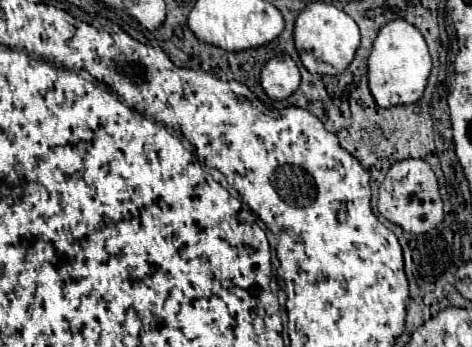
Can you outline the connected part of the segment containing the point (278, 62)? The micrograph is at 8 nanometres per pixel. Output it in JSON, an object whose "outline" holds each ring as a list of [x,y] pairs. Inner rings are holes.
{"outline":[[[279,55],[269,59],[261,71],[261,85],[265,93],[277,101],[293,95],[299,83],[301,83],[299,67],[289,55]]]}

